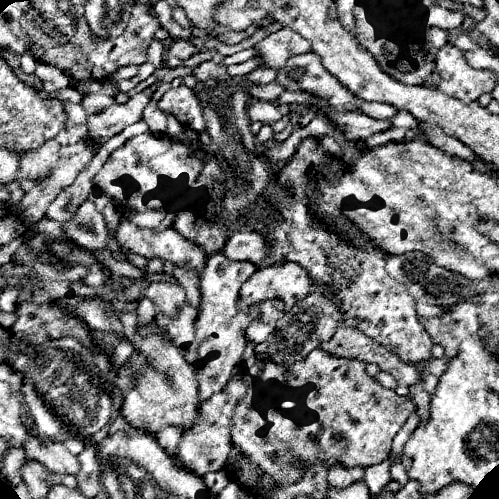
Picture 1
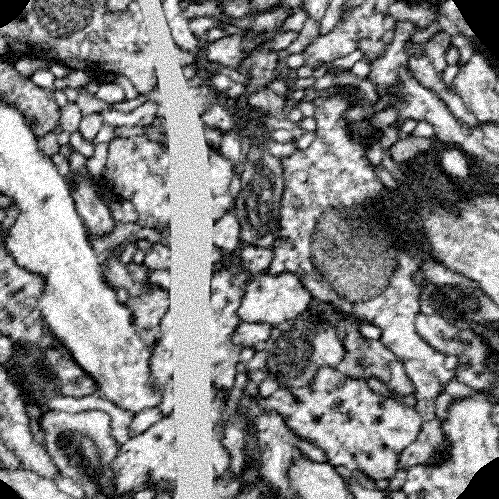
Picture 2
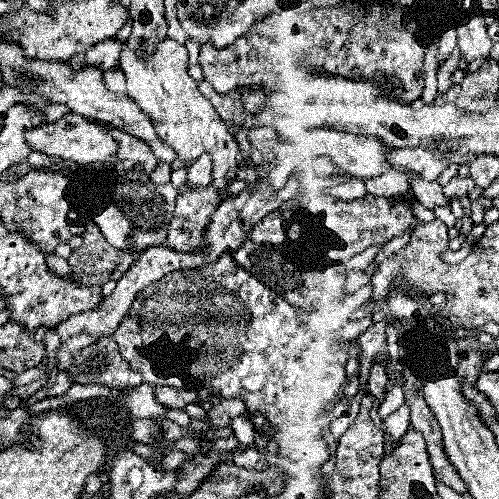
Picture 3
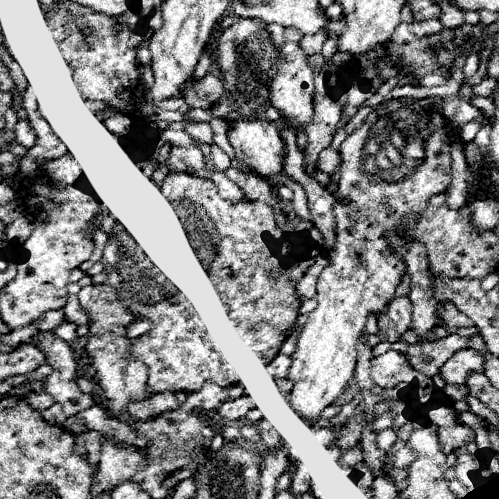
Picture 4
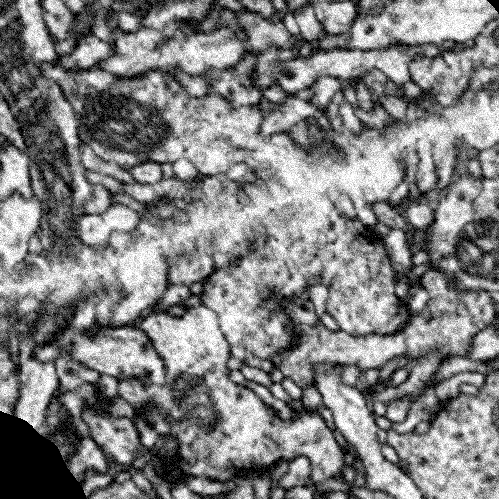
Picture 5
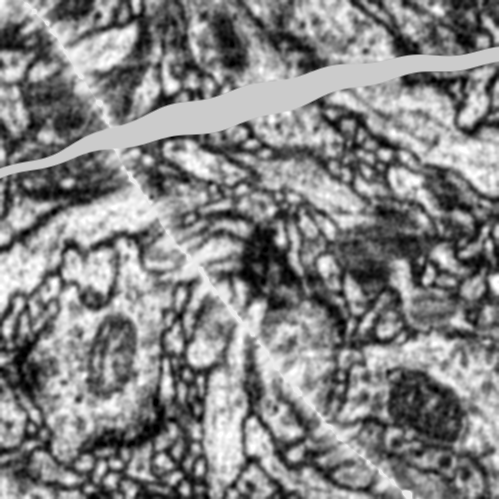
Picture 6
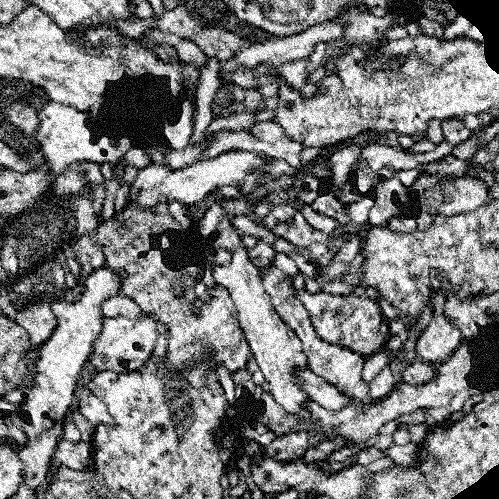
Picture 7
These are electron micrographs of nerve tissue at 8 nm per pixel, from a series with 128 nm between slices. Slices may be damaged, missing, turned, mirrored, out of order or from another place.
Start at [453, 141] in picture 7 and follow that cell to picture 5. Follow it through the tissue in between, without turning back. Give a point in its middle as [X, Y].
[445, 153]

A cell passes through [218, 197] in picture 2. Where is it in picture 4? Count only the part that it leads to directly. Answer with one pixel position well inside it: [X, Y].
[392, 368]

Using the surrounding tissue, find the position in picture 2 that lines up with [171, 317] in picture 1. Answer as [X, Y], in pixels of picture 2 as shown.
[145, 313]

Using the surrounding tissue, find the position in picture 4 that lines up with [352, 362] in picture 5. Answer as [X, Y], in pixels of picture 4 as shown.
[114, 340]

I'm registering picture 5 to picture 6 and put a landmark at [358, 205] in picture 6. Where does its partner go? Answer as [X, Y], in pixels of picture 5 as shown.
[293, 140]

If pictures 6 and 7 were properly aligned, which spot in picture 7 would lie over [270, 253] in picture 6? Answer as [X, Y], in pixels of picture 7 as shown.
[267, 235]

